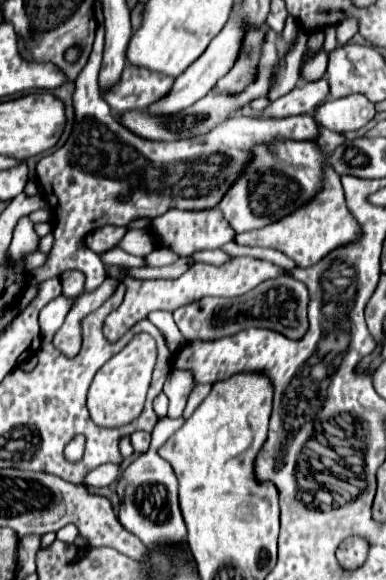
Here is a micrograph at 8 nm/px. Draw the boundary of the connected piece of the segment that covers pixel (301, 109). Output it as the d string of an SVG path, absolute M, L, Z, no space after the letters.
M320 79L320 81L314 81L314 83L304 83L304 85L294 87L288 95L272 101L264 111L254 111L252 107L242 107L240 115L280 119L280 117L292 117L292 115L310 113L310 111L314 111L314 107L320 101L328 99L328 93L330 93L328 91L328 81Z

